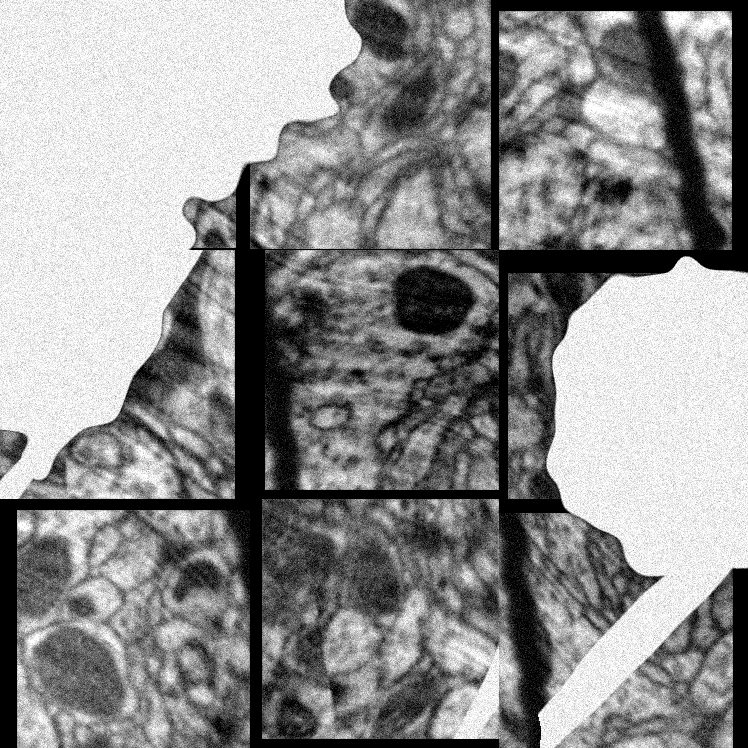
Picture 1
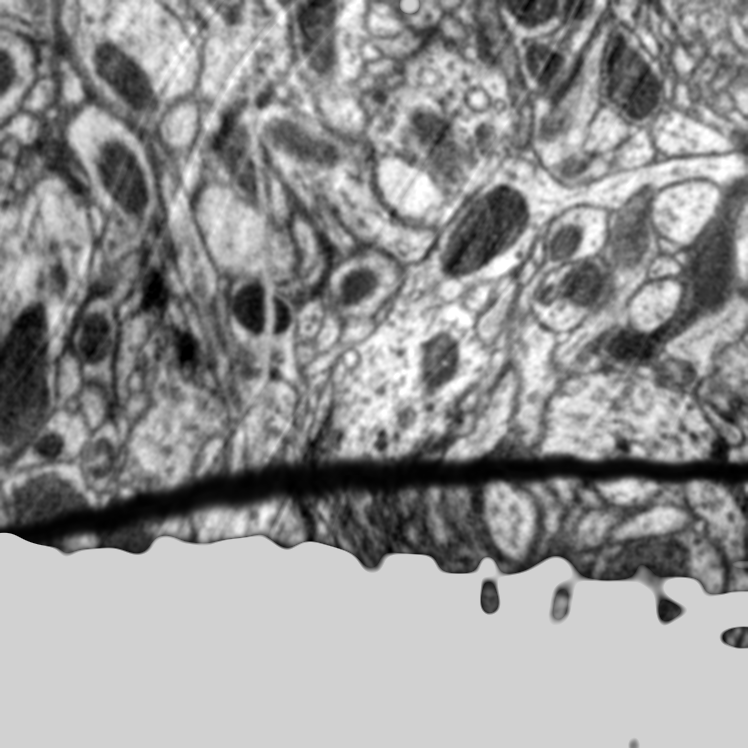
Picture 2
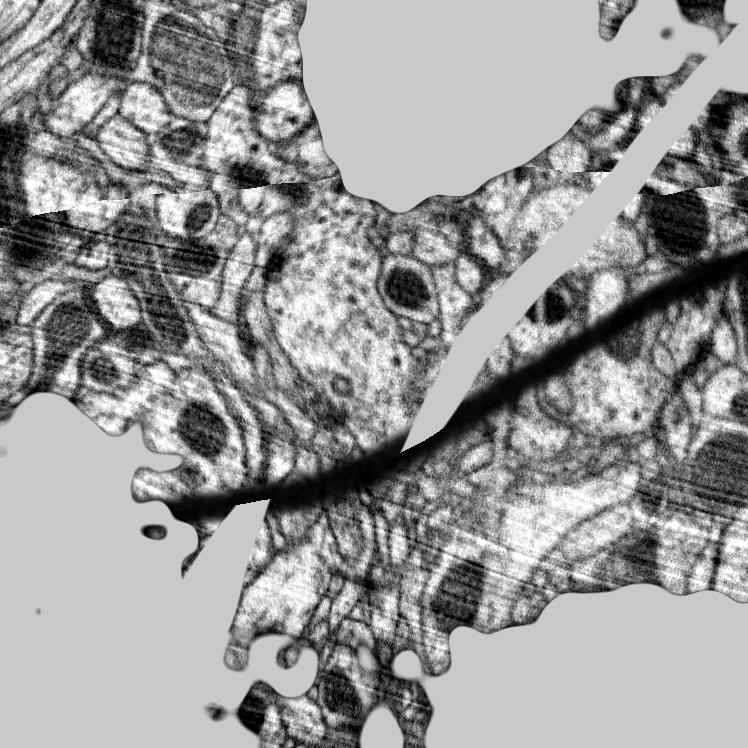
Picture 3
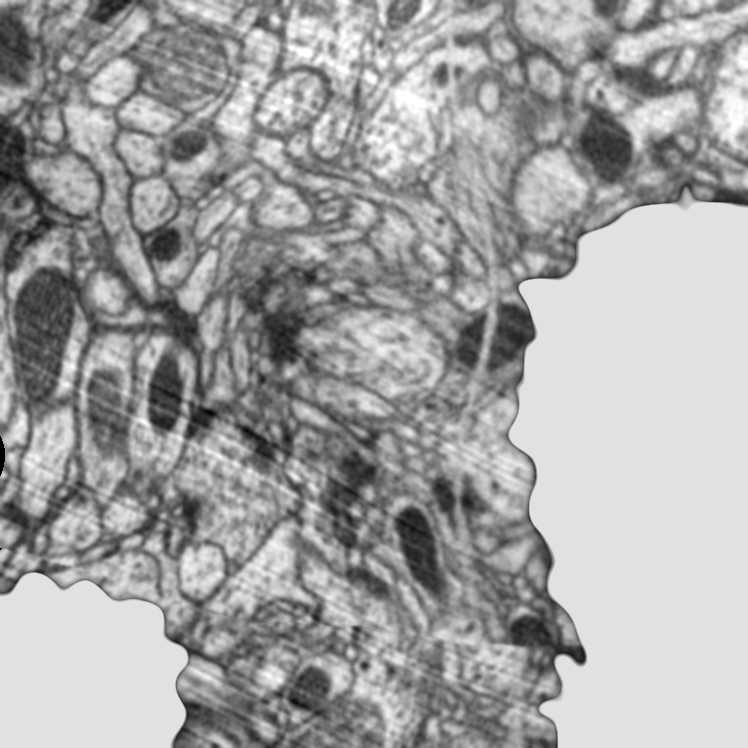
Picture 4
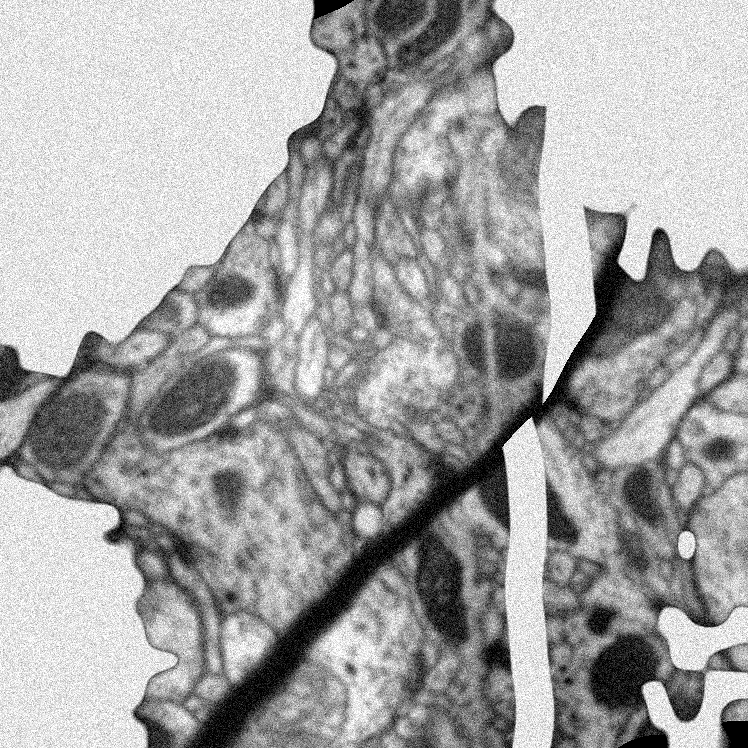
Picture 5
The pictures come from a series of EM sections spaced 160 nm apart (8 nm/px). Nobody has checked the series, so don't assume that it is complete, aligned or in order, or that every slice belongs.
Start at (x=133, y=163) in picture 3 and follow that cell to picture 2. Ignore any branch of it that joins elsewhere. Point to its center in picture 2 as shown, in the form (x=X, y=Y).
(x=635, y=152)

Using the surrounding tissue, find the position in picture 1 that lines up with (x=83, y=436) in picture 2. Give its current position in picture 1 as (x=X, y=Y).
(x=107, y=602)

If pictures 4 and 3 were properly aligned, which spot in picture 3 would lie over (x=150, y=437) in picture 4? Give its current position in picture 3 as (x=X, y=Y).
(x=184, y=448)

